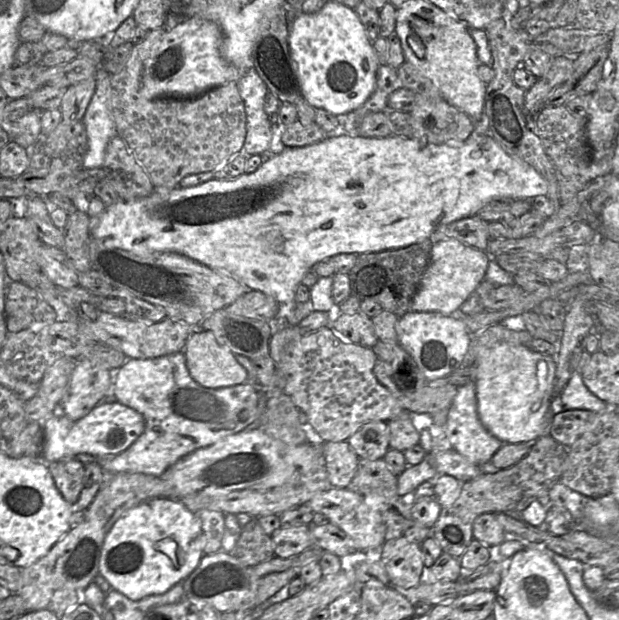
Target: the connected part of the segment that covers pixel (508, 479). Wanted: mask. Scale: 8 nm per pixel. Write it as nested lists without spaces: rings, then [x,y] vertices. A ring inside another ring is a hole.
[[[544,435],[535,441],[530,452],[517,464],[504,470],[498,470],[491,462],[480,465],[482,473],[476,478],[462,484],[462,489],[456,501],[447,508],[443,508],[438,519],[432,528],[432,537],[438,542],[442,552],[454,558],[461,558],[473,538],[473,522],[484,513],[501,513],[513,511],[517,503],[522,499],[546,497],[549,495],[552,487],[560,481],[562,473],[565,470],[567,460],[566,447],[557,443],[551,436]]]

